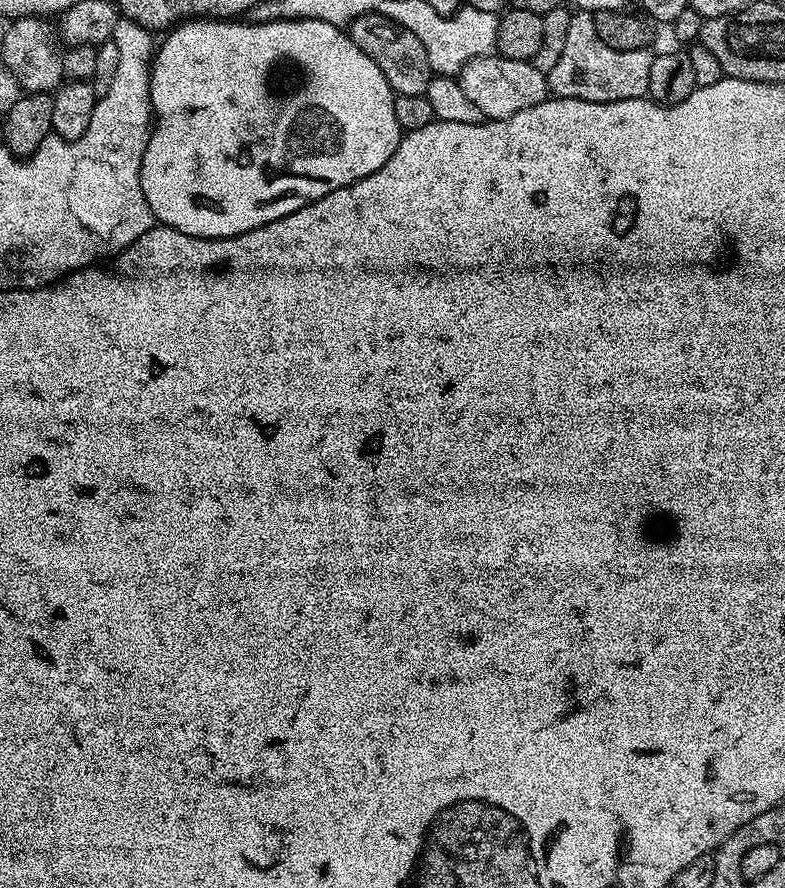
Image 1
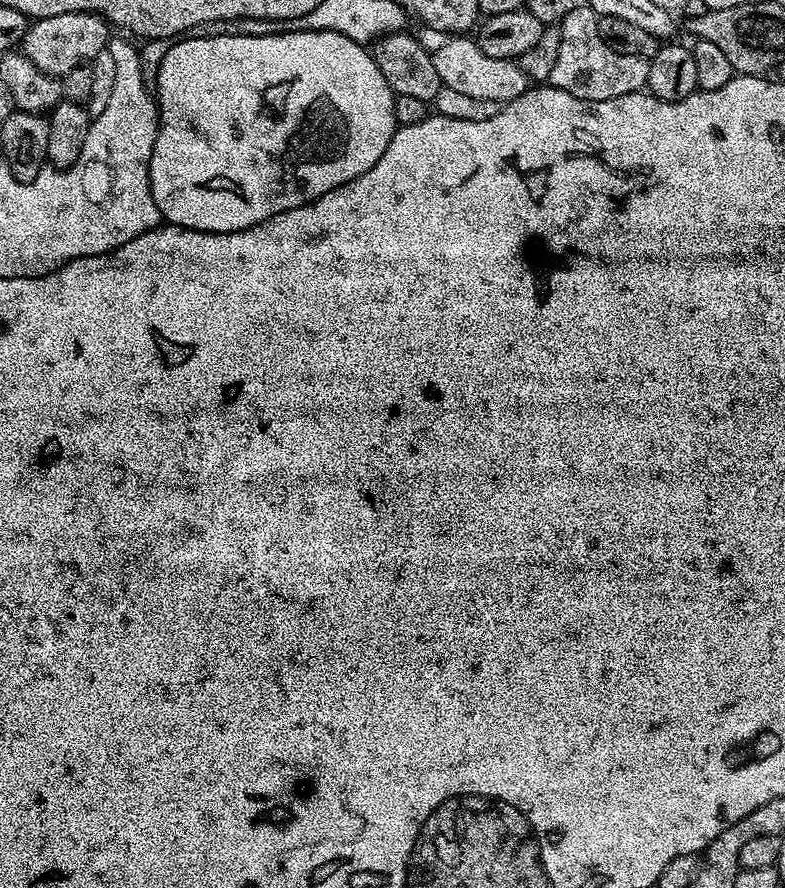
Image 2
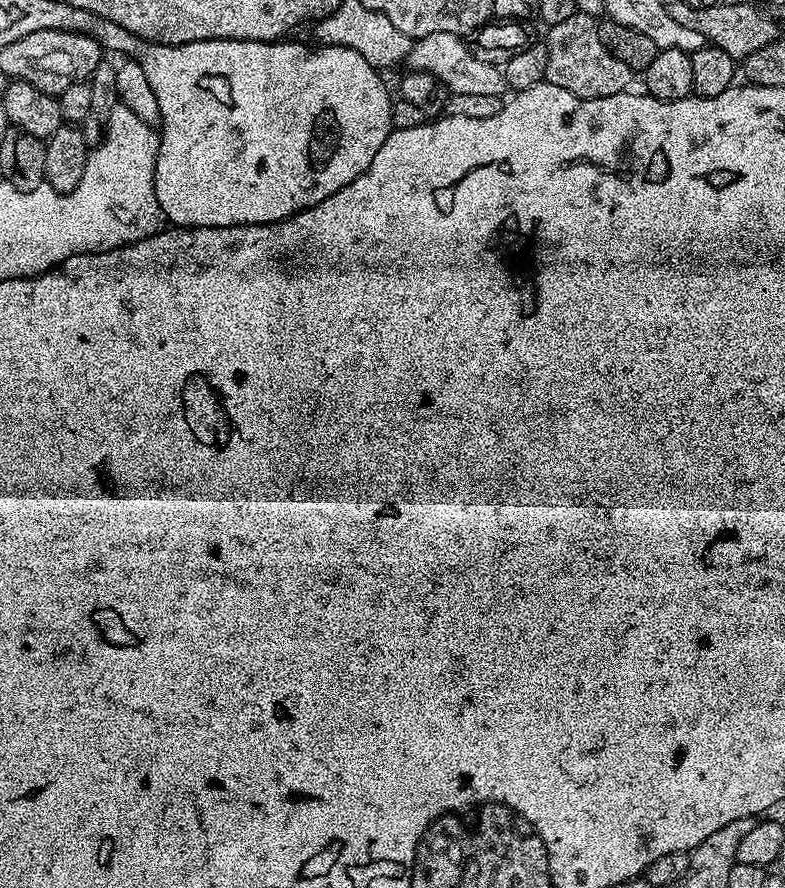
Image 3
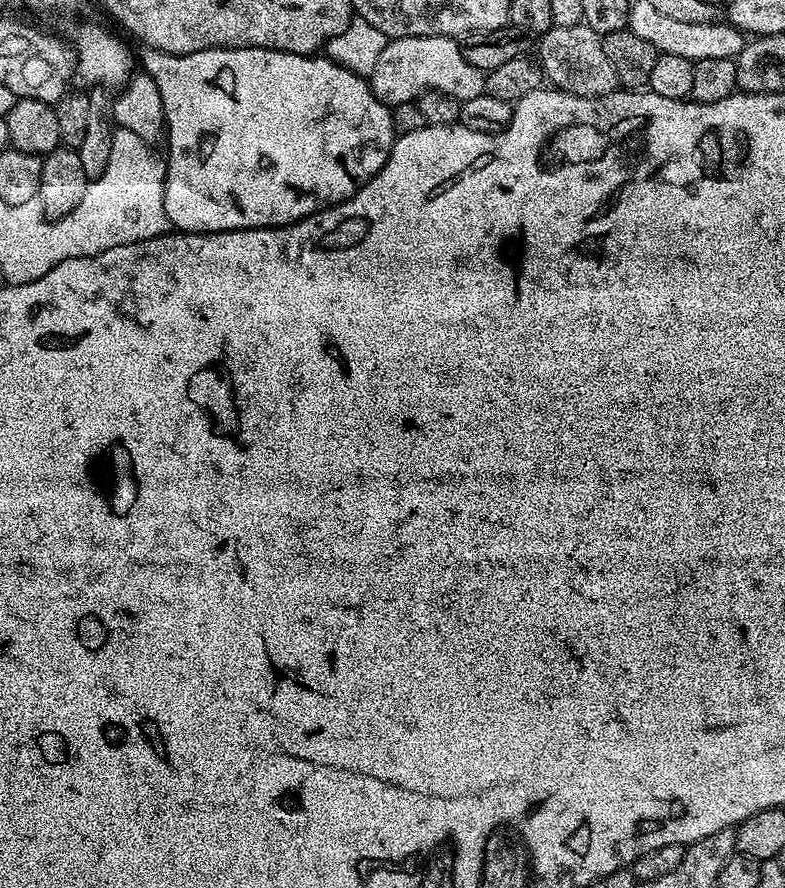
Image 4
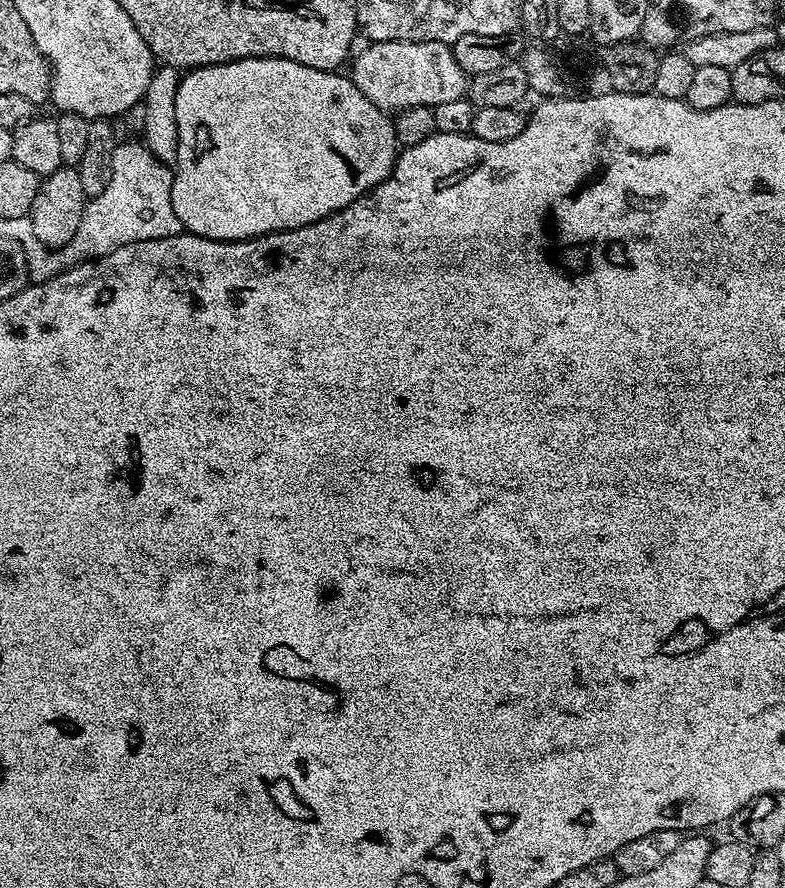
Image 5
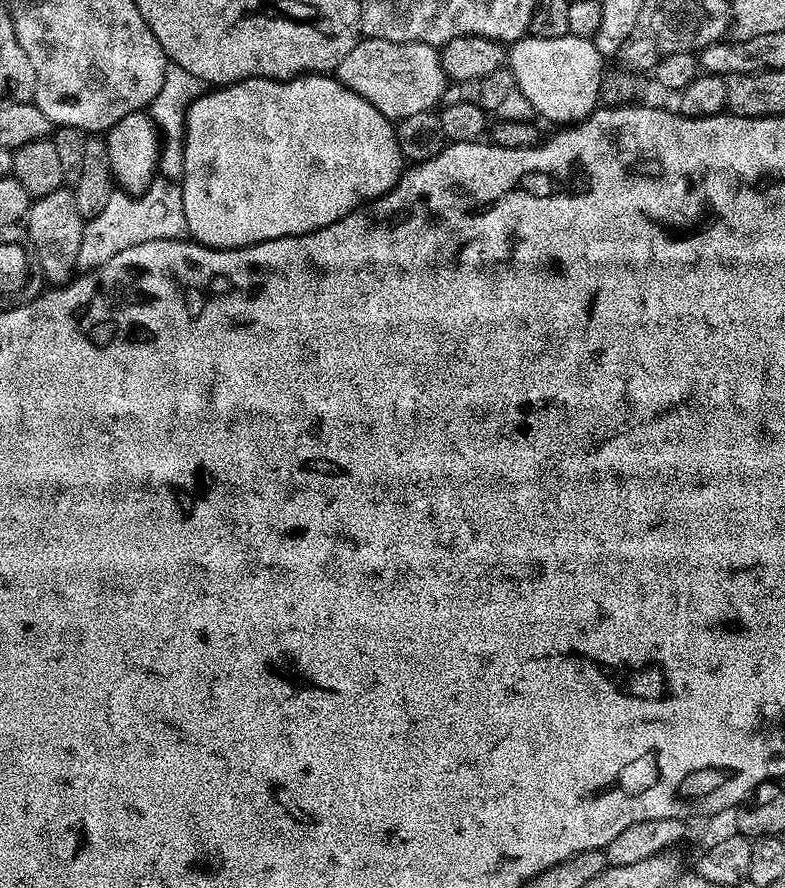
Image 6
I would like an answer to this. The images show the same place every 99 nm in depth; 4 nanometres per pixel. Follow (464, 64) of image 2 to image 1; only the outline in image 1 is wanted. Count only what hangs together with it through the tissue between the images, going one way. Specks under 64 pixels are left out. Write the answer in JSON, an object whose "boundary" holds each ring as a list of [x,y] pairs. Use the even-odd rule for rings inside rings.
{"boundary":[[[499,54],[474,58],[468,61],[458,73],[462,91],[470,97],[470,102],[482,110],[485,118],[505,120],[518,110],[530,110],[538,102],[549,99],[548,77],[527,60],[511,60]]]}

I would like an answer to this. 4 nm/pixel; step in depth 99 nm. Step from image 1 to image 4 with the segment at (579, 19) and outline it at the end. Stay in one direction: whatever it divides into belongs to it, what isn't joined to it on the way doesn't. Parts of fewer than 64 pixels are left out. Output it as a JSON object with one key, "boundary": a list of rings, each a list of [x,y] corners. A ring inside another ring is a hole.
{"boundary":[[[588,24],[553,26],[539,37],[538,42],[540,71],[551,87],[575,96],[593,98],[617,91],[618,81],[614,74],[614,66],[610,66],[610,61],[606,59],[606,50],[602,50],[602,37],[600,33],[590,30]]]}

